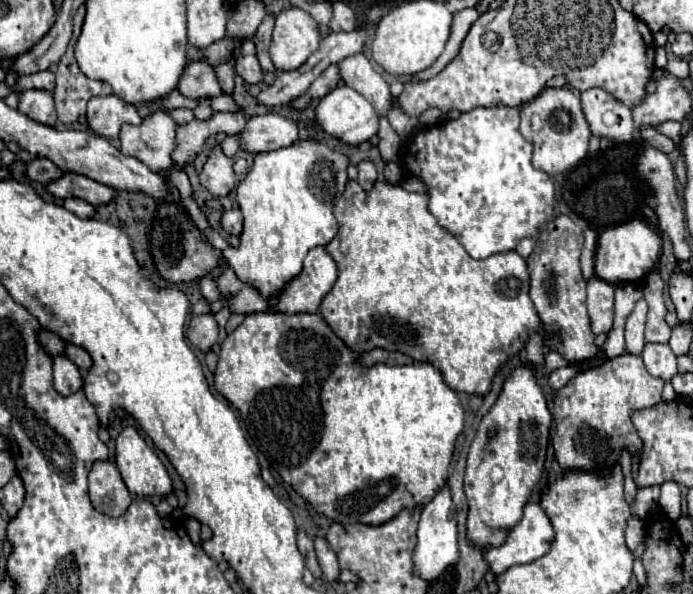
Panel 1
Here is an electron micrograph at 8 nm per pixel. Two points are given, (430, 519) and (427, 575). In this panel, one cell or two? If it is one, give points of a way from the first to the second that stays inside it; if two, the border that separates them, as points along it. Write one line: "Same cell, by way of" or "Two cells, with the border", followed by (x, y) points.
Same cell, by way of (431, 547)

